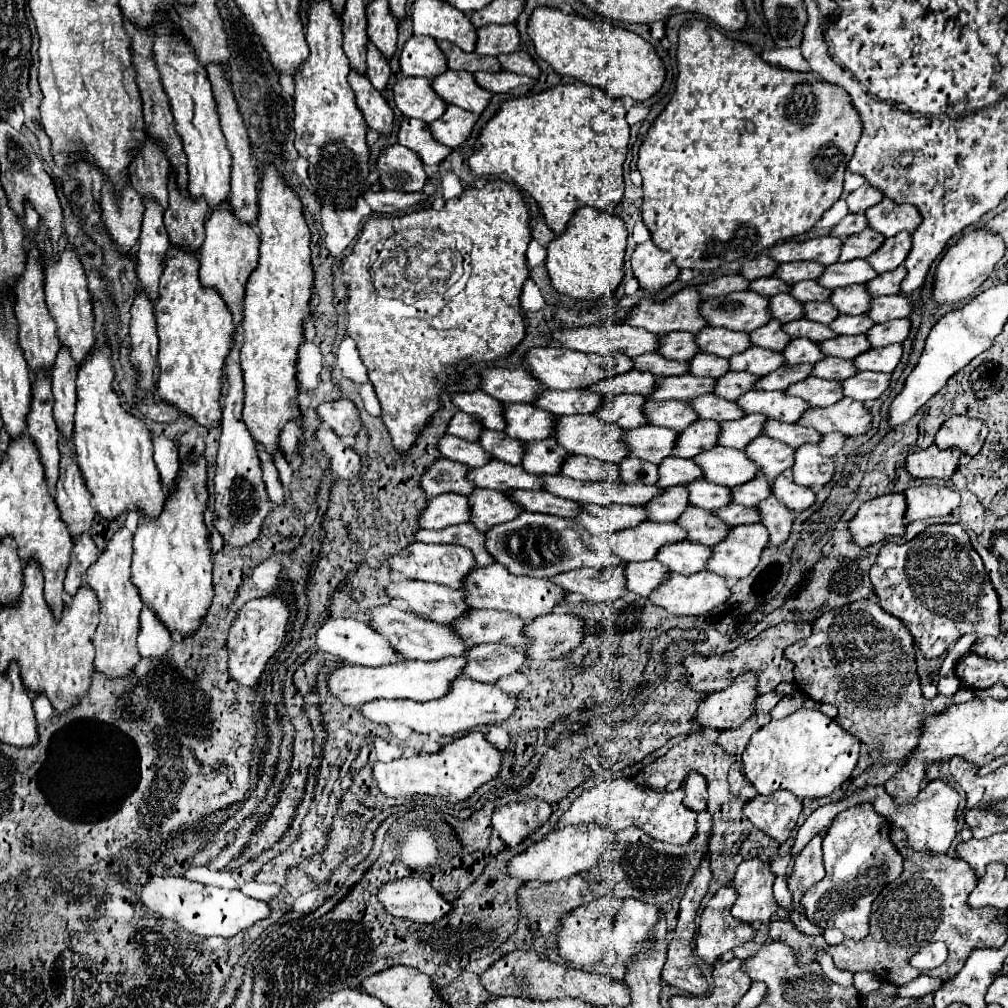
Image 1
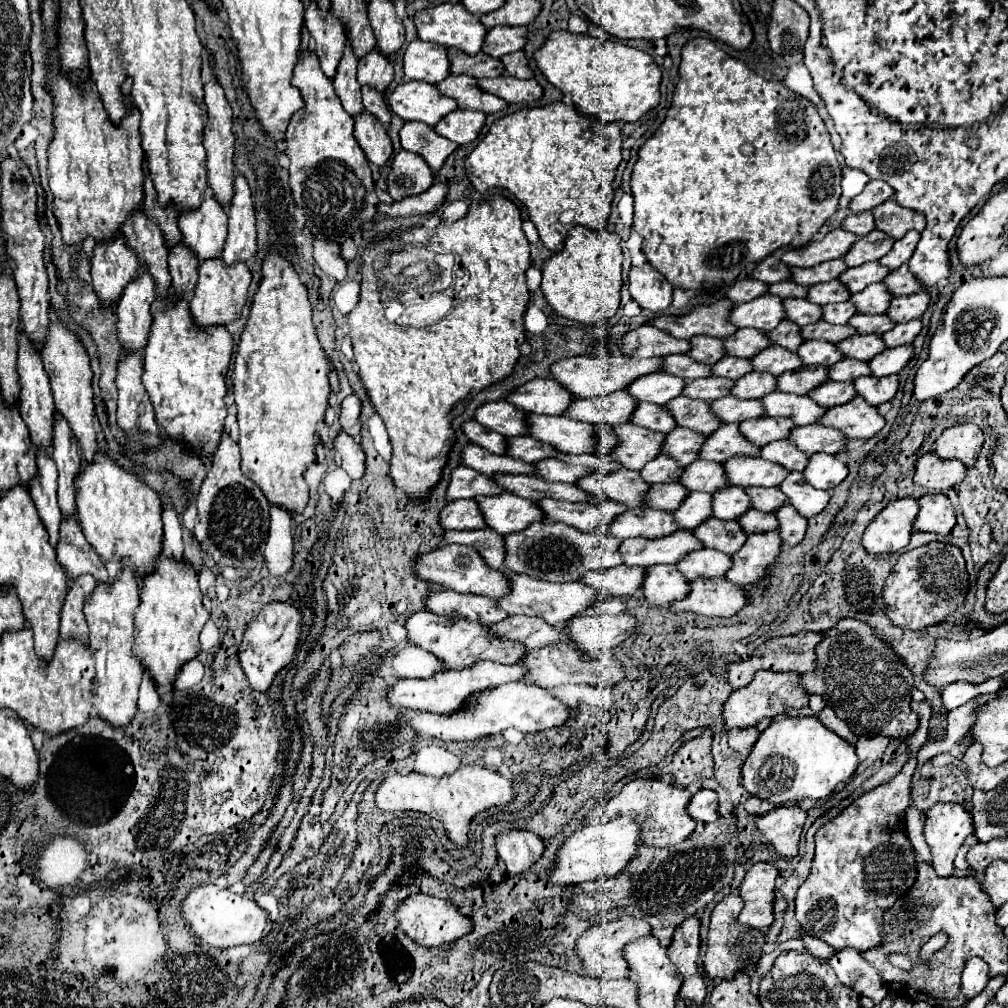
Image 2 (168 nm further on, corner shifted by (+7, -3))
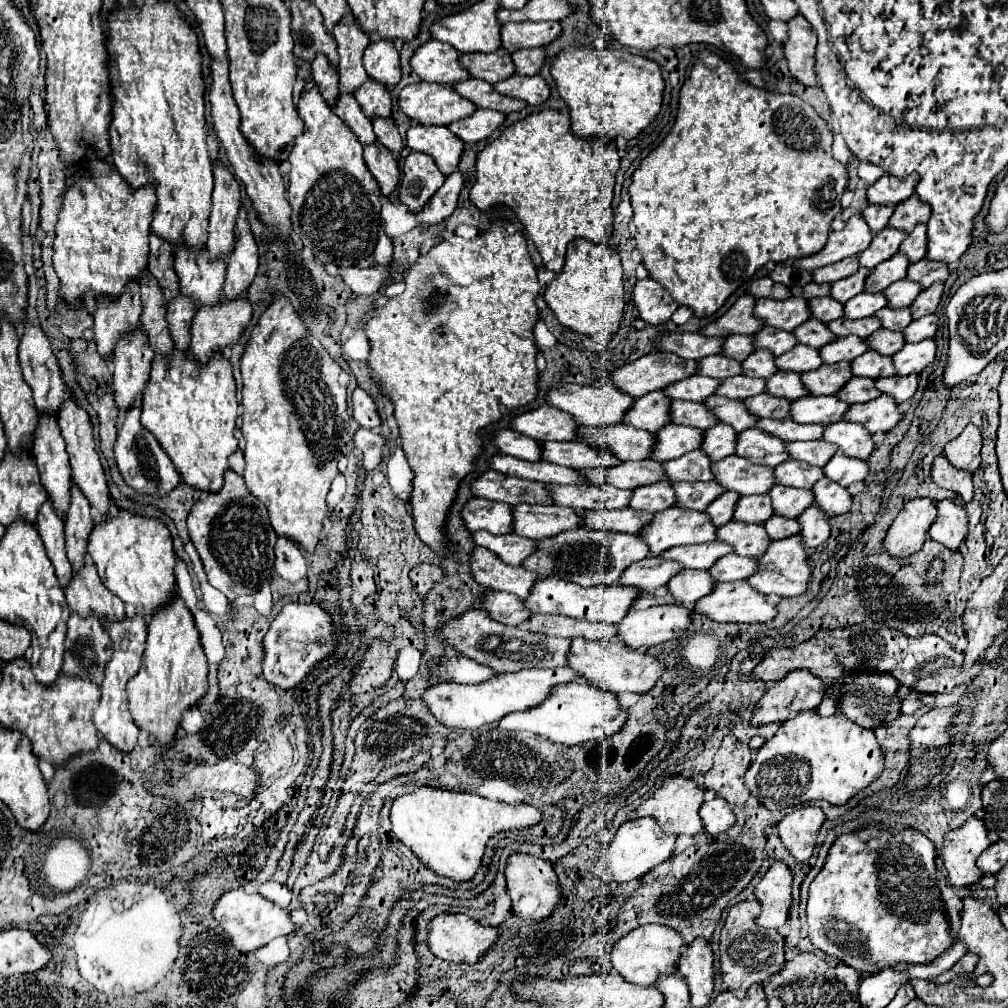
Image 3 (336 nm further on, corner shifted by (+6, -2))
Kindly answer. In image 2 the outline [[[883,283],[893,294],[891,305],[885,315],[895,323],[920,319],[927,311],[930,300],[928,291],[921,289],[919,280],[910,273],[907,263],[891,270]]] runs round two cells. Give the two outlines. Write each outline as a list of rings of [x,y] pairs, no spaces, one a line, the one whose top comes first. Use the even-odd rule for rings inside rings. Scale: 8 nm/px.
[[[907,263],[902,264],[900,268],[891,270],[883,283],[893,296],[914,294],[921,290],[919,280],[916,280],[916,277],[910,273]]]
[[[923,289],[914,294],[893,296],[885,315],[888,315],[895,323],[920,319],[922,314],[927,311],[929,300],[928,291]]]

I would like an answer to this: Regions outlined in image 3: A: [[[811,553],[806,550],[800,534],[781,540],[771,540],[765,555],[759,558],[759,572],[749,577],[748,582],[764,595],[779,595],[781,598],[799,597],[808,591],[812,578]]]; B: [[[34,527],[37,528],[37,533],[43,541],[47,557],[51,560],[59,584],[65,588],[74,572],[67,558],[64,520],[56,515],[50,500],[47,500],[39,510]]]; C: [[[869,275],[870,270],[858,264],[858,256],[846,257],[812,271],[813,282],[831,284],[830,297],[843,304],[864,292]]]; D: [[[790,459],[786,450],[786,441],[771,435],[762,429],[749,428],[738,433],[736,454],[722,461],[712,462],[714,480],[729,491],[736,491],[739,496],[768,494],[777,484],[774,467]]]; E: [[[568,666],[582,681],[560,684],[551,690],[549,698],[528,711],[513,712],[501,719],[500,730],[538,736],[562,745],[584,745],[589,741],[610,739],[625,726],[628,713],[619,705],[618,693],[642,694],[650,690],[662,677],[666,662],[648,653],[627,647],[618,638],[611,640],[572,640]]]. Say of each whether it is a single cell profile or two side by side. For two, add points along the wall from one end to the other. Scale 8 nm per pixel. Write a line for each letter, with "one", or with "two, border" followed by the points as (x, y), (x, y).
A: one
B: one
C: two, border (860, 267), (855, 273), (836, 280), (831, 284)
D: two, border (735, 454), (753, 462), (770, 465), (773, 468)
E: two, border (582, 681), (603, 686), (616, 694)

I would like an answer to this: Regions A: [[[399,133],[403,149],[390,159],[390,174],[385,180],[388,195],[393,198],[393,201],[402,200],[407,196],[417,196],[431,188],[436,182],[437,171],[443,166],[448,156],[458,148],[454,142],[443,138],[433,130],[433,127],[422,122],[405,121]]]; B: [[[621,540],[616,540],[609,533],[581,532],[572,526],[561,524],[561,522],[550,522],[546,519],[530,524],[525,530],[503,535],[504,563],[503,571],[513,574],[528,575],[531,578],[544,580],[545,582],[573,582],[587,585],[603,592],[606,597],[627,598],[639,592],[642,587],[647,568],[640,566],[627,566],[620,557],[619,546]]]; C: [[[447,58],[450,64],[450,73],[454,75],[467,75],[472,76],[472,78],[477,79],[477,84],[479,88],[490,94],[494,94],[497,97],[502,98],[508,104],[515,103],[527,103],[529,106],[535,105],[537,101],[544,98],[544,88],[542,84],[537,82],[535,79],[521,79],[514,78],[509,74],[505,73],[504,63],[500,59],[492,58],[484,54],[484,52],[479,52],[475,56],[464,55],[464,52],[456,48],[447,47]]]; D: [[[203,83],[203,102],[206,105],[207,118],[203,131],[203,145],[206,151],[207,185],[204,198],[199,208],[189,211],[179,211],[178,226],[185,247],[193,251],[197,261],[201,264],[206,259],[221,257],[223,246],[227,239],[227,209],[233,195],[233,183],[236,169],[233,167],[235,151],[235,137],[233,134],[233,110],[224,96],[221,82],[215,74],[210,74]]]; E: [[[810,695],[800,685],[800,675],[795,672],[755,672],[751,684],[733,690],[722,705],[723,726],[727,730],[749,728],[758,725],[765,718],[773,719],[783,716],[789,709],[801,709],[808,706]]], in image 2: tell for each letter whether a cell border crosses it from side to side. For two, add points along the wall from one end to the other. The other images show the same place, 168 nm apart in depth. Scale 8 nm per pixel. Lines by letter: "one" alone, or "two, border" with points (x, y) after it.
A: two, border (402, 149), (417, 153), (434, 175)
B: two, border (622, 564), (608, 567), (605, 570), (587, 571), (579, 580)
C: two, border (505, 73), (495, 77), (480, 77), (477, 80)
D: two, border (208, 187), (215, 197), (225, 207)
E: one

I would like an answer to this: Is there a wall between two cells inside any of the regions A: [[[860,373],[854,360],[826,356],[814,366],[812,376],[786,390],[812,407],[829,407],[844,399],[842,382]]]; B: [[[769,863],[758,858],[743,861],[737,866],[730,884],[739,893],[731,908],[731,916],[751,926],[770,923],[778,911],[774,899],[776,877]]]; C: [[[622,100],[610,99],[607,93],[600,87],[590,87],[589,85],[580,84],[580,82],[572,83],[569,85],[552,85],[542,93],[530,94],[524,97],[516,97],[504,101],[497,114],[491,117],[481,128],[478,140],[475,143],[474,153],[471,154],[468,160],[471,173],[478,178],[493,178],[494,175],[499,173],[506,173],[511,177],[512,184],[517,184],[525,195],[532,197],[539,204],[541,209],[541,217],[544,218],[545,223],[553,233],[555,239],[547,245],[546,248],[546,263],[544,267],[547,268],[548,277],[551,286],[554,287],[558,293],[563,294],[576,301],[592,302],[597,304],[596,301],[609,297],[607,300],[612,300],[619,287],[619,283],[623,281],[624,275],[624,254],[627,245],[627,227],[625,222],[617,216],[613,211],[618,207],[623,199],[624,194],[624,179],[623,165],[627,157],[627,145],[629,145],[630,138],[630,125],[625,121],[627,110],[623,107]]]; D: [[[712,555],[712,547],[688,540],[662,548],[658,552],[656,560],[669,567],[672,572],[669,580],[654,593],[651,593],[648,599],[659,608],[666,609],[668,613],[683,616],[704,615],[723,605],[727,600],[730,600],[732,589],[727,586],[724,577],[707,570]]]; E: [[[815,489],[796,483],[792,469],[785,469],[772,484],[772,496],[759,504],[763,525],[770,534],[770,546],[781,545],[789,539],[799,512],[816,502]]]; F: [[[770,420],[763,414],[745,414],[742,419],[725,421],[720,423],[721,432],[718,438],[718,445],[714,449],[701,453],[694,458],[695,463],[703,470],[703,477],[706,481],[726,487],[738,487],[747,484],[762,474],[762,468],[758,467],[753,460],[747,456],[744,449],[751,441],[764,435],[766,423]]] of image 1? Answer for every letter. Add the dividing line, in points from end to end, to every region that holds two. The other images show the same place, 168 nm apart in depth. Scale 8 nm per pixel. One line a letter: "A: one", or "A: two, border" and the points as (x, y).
A: two, border (812, 376), (838, 379), (841, 382)
B: one
C: two, border (612, 212), (603, 211), (588, 205), (583, 206), (572, 215), (563, 232), (555, 236)
D: two, border (706, 570), (690, 574), (672, 572)
E: two, border (772, 496), (774, 495), (784, 502), (797, 514)
F: two, border (718, 445), (731, 447), (743, 449)

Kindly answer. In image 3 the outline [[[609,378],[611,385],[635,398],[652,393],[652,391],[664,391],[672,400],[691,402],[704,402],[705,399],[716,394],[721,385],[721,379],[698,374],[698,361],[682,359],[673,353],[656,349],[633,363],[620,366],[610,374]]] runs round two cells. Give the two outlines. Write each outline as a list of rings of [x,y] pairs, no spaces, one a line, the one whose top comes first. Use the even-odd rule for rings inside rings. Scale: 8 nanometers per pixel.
[[[654,349],[649,355],[614,370],[609,381],[625,394],[639,398],[696,374],[698,361]]]
[[[696,374],[681,381],[677,381],[677,383],[673,383],[673,385],[666,389],[662,389],[662,391],[672,400],[704,402],[705,399],[716,394],[720,385],[721,379]]]

